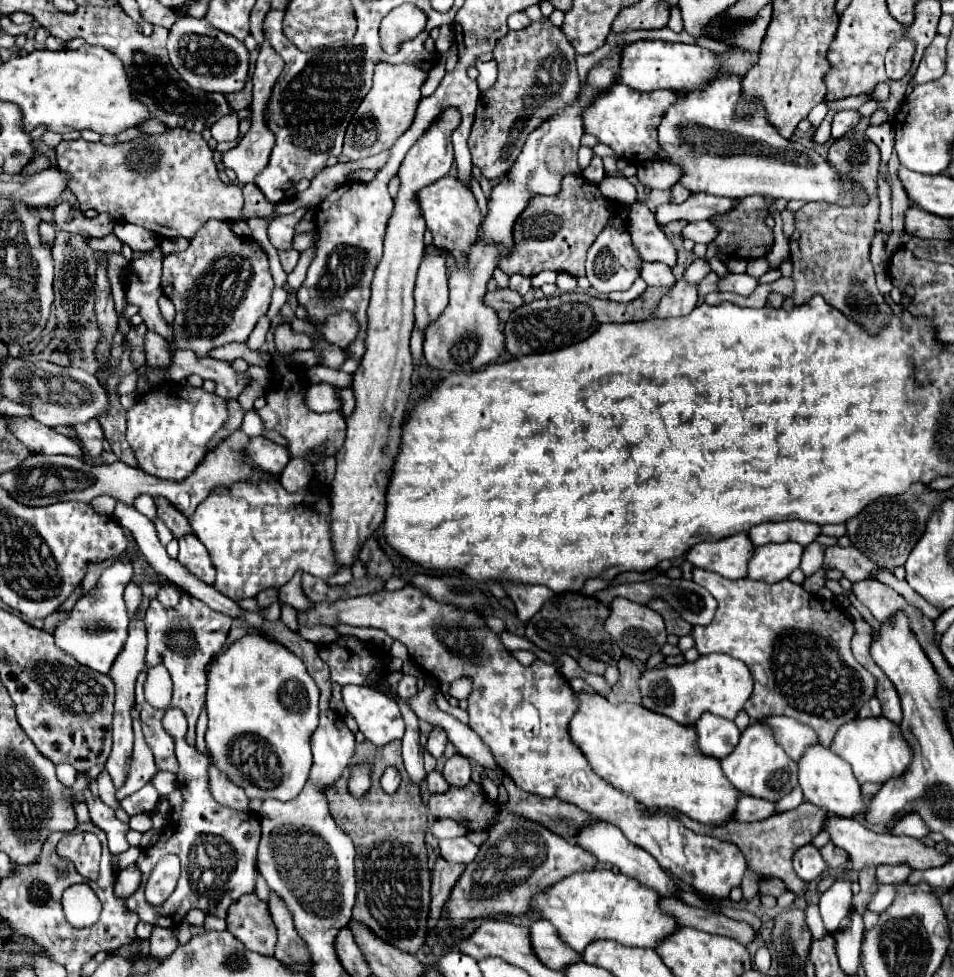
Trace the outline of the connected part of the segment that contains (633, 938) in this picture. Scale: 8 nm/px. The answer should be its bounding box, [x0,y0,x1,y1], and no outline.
[534,871,678,953]

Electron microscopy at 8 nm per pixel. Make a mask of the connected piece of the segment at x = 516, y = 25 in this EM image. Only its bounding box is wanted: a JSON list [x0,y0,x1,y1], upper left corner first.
[507,12,531,30]

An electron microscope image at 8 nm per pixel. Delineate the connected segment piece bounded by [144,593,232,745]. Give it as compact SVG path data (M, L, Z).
M184 593L178 607L166 609L158 599L152 599L146 615L148 627L148 651L146 651L146 667L164 665L174 683L172 707L178 707L186 713L188 719L188 735L186 741L190 745L196 743L196 721L206 697L206 665L224 645L232 619L220 611L206 607L202 601Z

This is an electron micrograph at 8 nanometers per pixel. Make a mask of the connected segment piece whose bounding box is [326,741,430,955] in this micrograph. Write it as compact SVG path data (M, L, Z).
M394 741L382 747L376 753L374 765L376 765L374 769L376 779L382 777L386 767L396 767L404 783L400 783L400 787L392 795L384 793L380 783L372 783L372 789L364 797L354 799L346 789L348 777L340 777L334 785L326 787L326 801L328 801L328 809L334 821L342 829L346 829L346 833L352 837L356 845L358 895L356 895L356 907L354 907L352 919L366 925L382 941L414 955L426 941L426 919L428 919L428 909L430 909L430 871L428 871L428 857L426 857L426 843L424 843L424 835L428 827L428 807L424 807L420 799L420 789L410 787L410 783L406 783L408 779L406 779L406 771L402 771L400 741Z

